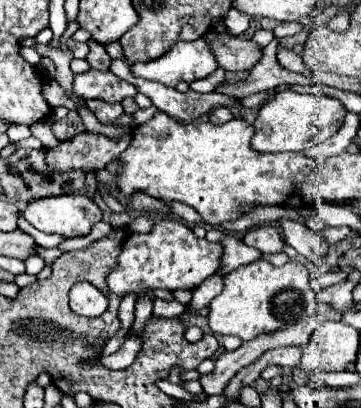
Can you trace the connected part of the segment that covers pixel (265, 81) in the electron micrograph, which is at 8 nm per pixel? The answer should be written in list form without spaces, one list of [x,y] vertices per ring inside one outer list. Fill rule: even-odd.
[[[273,40],[269,46],[265,46],[265,54],[261,58],[261,62],[255,66],[255,70],[249,72],[249,78],[239,82],[239,84],[221,84],[217,88],[217,92],[223,94],[231,94],[235,98],[245,98],[249,94],[261,92],[261,90],[271,90],[275,86],[285,86],[285,84],[301,84],[301,86],[311,86],[315,80],[305,76],[305,74],[297,74],[291,70],[285,70],[277,58],[277,40]]]

